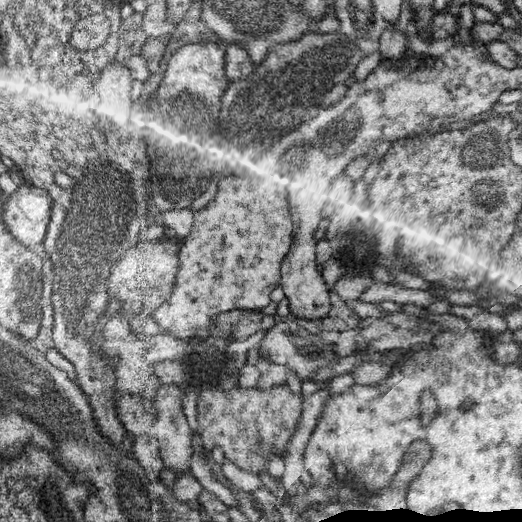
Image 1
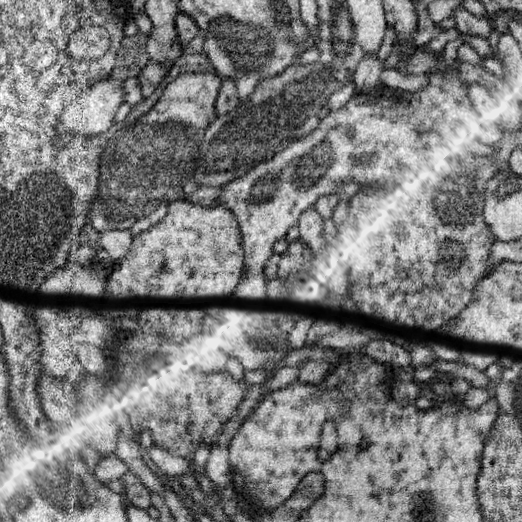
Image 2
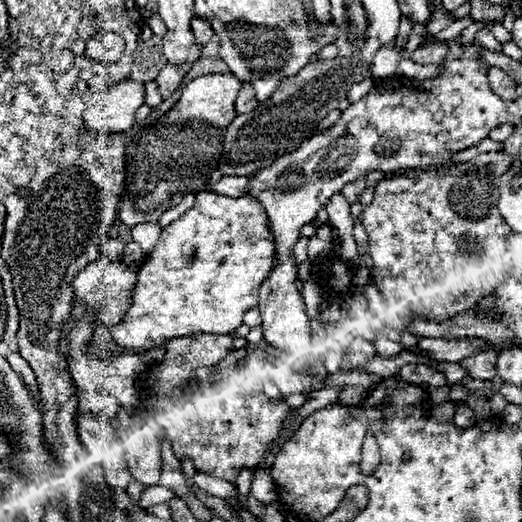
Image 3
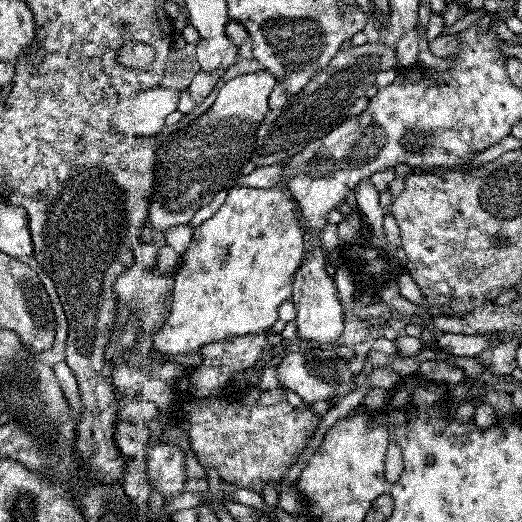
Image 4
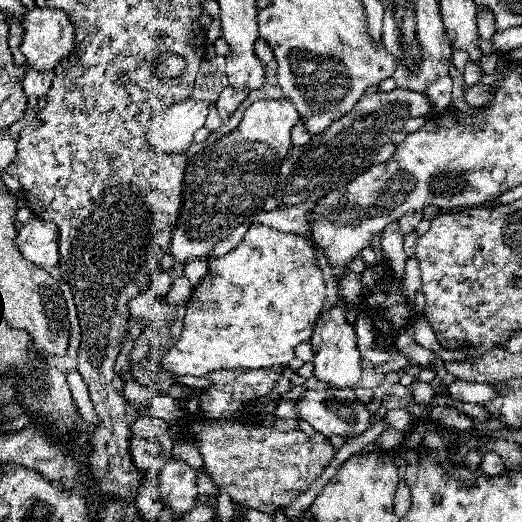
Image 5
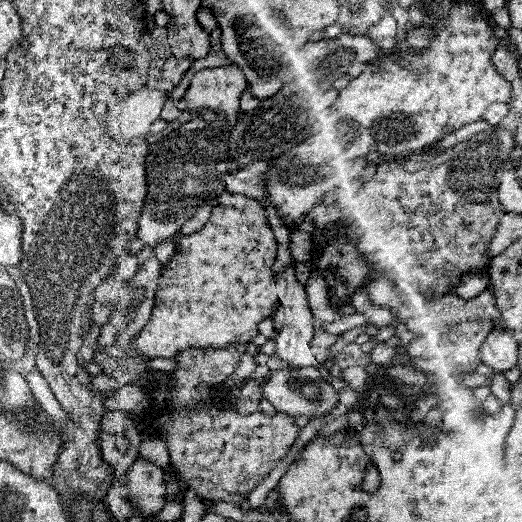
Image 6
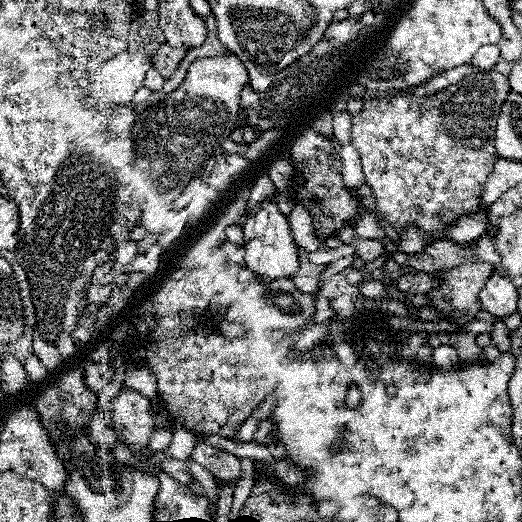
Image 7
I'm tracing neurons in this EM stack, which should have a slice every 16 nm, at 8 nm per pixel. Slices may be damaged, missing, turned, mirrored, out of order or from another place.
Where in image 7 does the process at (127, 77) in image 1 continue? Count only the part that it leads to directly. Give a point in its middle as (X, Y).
(124, 74)

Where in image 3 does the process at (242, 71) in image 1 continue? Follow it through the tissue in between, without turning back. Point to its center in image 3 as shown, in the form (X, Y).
(245, 103)

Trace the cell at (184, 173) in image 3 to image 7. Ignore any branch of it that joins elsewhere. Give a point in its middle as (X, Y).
(175, 142)

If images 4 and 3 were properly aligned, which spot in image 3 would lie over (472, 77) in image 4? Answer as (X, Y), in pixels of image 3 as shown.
(454, 84)

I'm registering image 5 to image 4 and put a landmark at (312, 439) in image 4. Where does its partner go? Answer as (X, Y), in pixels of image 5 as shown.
(326, 468)

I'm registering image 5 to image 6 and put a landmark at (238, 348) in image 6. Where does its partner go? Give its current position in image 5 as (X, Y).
(273, 370)

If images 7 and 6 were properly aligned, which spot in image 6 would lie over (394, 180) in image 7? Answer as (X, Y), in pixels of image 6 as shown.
(398, 237)

